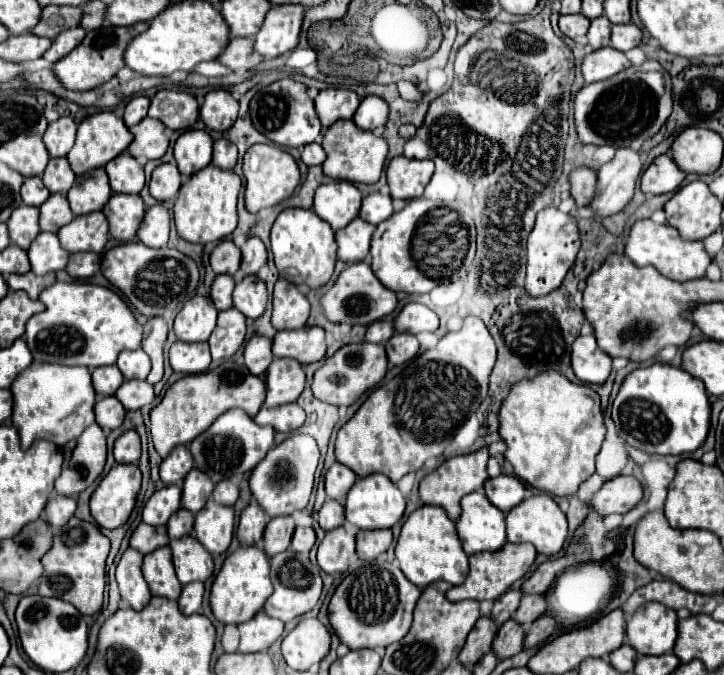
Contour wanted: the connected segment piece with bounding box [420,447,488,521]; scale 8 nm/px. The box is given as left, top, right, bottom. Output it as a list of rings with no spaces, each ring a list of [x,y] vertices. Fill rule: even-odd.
[[[482,447],[474,453],[468,455],[458,455],[448,461],[444,461],[436,471],[428,473],[420,481],[420,499],[426,505],[438,505],[442,507],[452,521],[458,521],[460,517],[460,499],[468,493],[474,493],[484,487],[488,473],[486,473],[486,463],[488,463],[488,447]]]

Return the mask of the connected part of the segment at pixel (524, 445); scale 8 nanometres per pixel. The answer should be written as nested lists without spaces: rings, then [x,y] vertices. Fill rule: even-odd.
[[[546,371],[544,375],[536,375],[536,379],[516,383],[516,387],[512,387],[510,395],[504,399],[498,417],[500,437],[508,445],[504,457],[514,467],[516,477],[526,481],[528,485],[558,497],[574,495],[580,483],[594,473],[594,461],[606,437],[606,427],[602,419],[600,397],[590,387],[576,385],[556,371]]]

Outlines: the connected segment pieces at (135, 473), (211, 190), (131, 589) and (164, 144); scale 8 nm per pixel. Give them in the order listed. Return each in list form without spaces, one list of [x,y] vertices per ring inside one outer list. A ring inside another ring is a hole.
[[[114,465],[90,499],[94,521],[104,529],[124,525],[134,509],[142,473],[138,465]]]
[[[214,165],[204,167],[192,175],[178,193],[174,205],[174,225],[182,239],[190,243],[210,243],[220,241],[236,229],[236,201],[240,193],[242,181],[234,171],[224,171]]]
[[[126,549],[118,567],[116,567],[116,581],[120,587],[122,599],[136,611],[140,611],[152,599],[148,583],[142,577],[142,557],[136,549]]]
[[[146,117],[138,125],[130,129],[134,141],[128,147],[132,157],[146,157],[146,159],[160,159],[168,149],[168,137],[164,133],[164,125],[158,119]]]

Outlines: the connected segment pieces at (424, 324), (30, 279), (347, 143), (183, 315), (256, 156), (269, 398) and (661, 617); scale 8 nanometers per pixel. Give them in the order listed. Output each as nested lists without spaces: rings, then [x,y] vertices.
[[[408,303],[400,311],[400,315],[394,321],[396,331],[410,331],[410,333],[422,333],[422,331],[436,331],[438,329],[438,315],[422,305],[422,303]]]
[[[30,271],[30,273],[24,273],[24,275],[8,275],[8,277],[6,277],[6,283],[8,283],[8,287],[10,287],[12,291],[22,289],[22,291],[28,293],[30,299],[38,299],[38,295],[40,295],[52,281],[54,281],[54,275],[52,275],[52,273],[50,273],[50,277],[48,277],[48,275],[46,275],[46,277],[38,277],[38,275],[34,275],[32,271]]]
[[[352,119],[350,121],[336,121],[324,135],[322,147],[326,151],[326,161],[322,163],[324,175],[332,179],[344,179],[352,183],[376,183],[382,175],[388,143],[384,137],[376,137],[372,131],[360,129]]]
[[[194,295],[182,307],[182,311],[174,319],[174,331],[180,341],[206,341],[216,327],[216,307],[212,307],[212,299],[204,295]]]
[[[256,143],[246,151],[244,177],[246,177],[244,201],[246,201],[246,209],[250,213],[258,213],[260,209],[264,209],[268,205],[280,203],[282,199],[290,197],[292,191],[296,189],[296,185],[300,183],[300,171],[298,171],[294,157],[276,145],[262,145],[262,143]]]
[[[274,359],[264,373],[266,377],[266,401],[264,405],[276,407],[294,403],[304,391],[306,375],[296,359]]]
[[[662,603],[638,609],[626,625],[628,643],[642,655],[664,655],[674,649],[678,637],[676,611]]]

